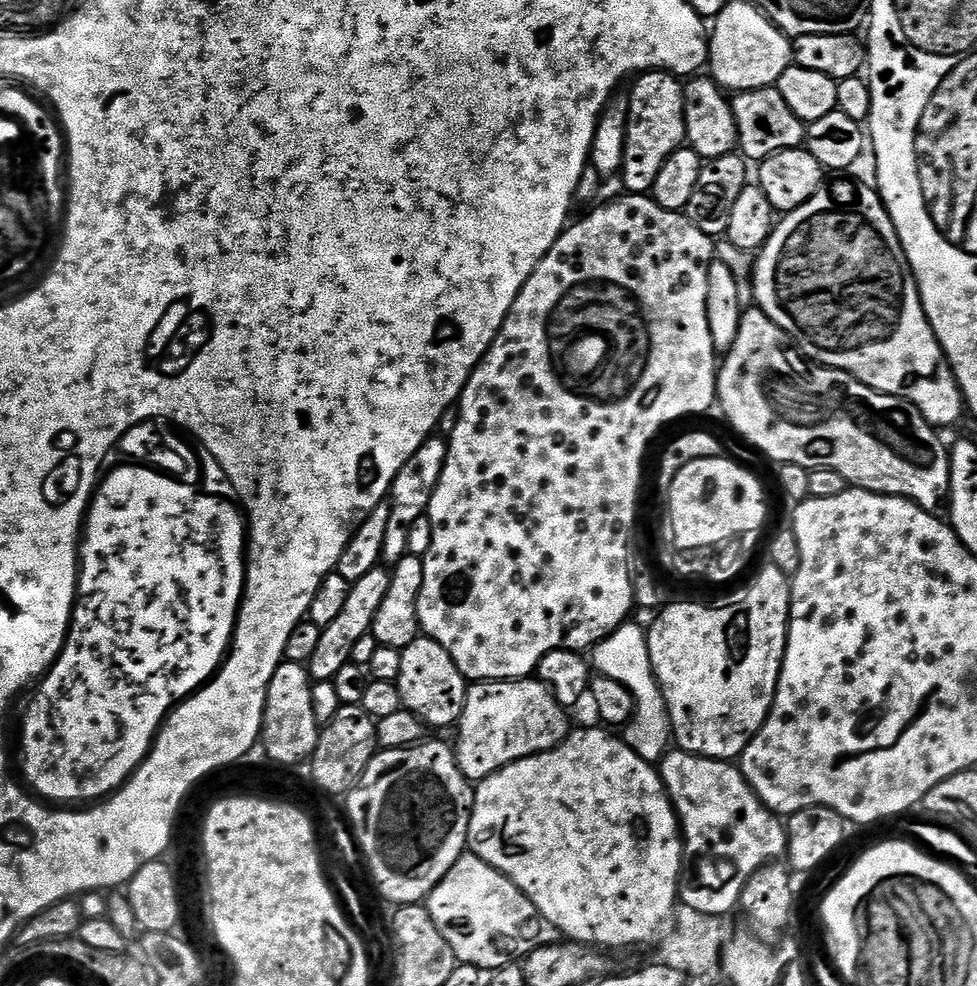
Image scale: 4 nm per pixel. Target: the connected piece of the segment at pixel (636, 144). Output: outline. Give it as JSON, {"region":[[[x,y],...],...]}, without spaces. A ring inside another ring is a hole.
{"region":[[[658,71],[645,72],[628,96],[628,129],[622,177],[629,193],[648,194],[658,178],[658,170],[685,143],[684,90],[677,77]]]}

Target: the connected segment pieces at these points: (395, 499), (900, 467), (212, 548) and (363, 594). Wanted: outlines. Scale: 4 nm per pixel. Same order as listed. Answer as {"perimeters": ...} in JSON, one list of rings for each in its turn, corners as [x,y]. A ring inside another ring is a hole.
{"perimeters":[[[[434,434],[422,446],[418,446],[418,451],[414,453],[414,458],[398,470],[398,478],[394,478],[390,493],[390,522],[386,526],[386,542],[382,542],[381,561],[385,565],[391,566],[409,555],[407,550],[407,534],[414,522],[422,518],[430,506],[430,498],[438,486],[438,478],[442,478],[442,470],[446,466],[448,457],[448,441]]],[[[758,306],[749,307],[745,311],[738,326],[738,334],[734,338],[730,350],[723,353],[722,363],[719,365],[716,374],[716,395],[718,397],[718,408],[724,411],[724,416],[732,423],[733,430],[742,439],[749,440],[762,455],[776,460],[777,465],[793,464],[809,470],[813,468],[835,470],[837,474],[842,474],[842,478],[846,478],[846,482],[851,487],[865,488],[866,491],[876,492],[880,496],[901,496],[902,499],[913,500],[915,504],[929,510],[936,510],[940,503],[942,505],[945,503],[950,486],[950,448],[947,443],[944,445],[940,441],[941,433],[933,428],[932,423],[910,402],[906,402],[897,396],[887,396],[881,392],[876,392],[861,380],[855,380],[849,372],[844,372],[841,368],[825,368],[823,364],[809,360],[792,339]]],[[[138,422],[138,426],[132,430],[130,426],[124,428],[124,432],[120,432],[120,436],[112,440],[112,444],[108,444],[108,452],[104,452],[104,456],[98,460],[96,472],[97,475],[92,476],[92,488],[88,488],[88,496],[84,496],[84,508],[80,508],[80,520],[76,524],[76,529],[82,533],[78,553],[78,595],[68,639],[65,640],[64,649],[60,651],[56,663],[48,669],[38,687],[31,693],[32,701],[24,712],[24,725],[20,728],[20,768],[24,771],[23,783],[37,797],[60,806],[76,806],[79,805],[76,804],[79,800],[103,801],[135,774],[148,757],[148,751],[156,741],[161,724],[168,719],[169,712],[177,704],[199,692],[216,675],[236,631],[236,613],[240,610],[240,601],[244,594],[246,569],[240,565],[240,527],[244,525],[243,511],[223,495],[217,500],[208,500],[208,496],[200,496],[195,485],[190,483],[184,488],[185,484],[168,480],[168,476],[164,476],[164,464],[160,464],[160,458],[142,458],[142,422]]],[[[381,566],[370,570],[370,574],[351,581],[352,589],[349,596],[346,597],[344,609],[334,617],[334,622],[330,622],[330,626],[321,628],[318,647],[308,659],[306,667],[312,675],[313,681],[331,681],[338,674],[338,670],[342,670],[342,666],[352,663],[354,645],[363,636],[371,633],[374,614],[378,614],[378,606],[382,606],[382,598],[386,598],[386,590],[390,590],[391,577],[391,571],[387,567]]]]}

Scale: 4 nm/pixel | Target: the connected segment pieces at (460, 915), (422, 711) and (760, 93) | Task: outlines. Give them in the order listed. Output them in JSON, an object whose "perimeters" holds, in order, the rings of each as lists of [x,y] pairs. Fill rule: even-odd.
{"perimeters":[[[[471,854],[460,856],[458,862],[450,866],[450,874],[446,874],[446,878],[442,878],[442,882],[438,882],[428,895],[426,907],[430,918],[434,918],[434,926],[438,926],[438,934],[442,934],[457,961],[481,970],[495,970],[503,964],[519,961],[535,948],[557,943],[558,940],[554,925],[540,913],[534,902],[530,902],[530,898],[526,898],[524,891],[513,880]]],[[[421,634],[416,637],[414,642],[410,642],[410,646],[402,649],[402,674],[398,674],[396,685],[402,694],[404,708],[413,712],[429,729],[448,727],[451,729],[453,726],[459,725],[470,684],[465,680],[462,670],[458,670],[458,666],[454,666],[454,658],[450,658],[450,654],[446,654],[446,650],[442,650],[442,646],[438,646],[438,642]]],[[[759,88],[737,92],[731,97],[734,110],[734,122],[738,126],[738,148],[745,160],[759,162],[778,154],[782,150],[799,148],[806,140],[806,125],[804,121],[786,106],[786,98],[775,88]]]]}

